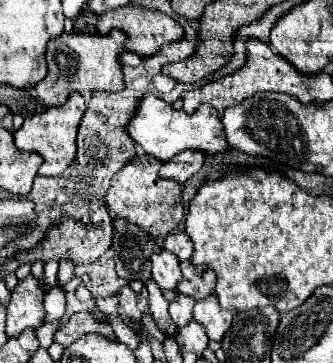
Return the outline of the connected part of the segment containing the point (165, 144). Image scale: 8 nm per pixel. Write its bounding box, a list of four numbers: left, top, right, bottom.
[126,94,228,160]

